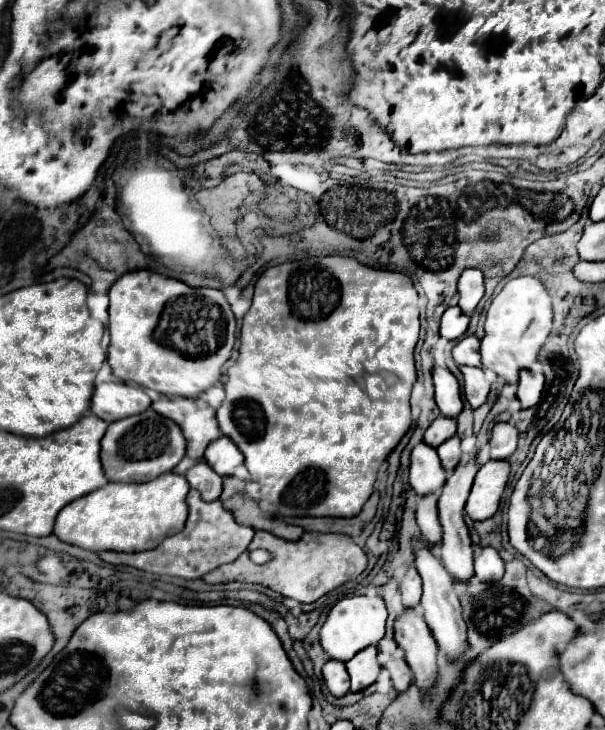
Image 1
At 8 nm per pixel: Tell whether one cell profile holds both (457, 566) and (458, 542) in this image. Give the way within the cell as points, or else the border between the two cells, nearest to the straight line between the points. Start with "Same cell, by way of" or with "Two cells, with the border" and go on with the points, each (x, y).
Same cell, by way of (457, 554)

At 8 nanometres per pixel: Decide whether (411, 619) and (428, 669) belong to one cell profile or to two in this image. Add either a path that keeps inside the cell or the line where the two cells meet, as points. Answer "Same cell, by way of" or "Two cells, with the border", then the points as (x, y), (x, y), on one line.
Same cell, by way of (416, 638)

